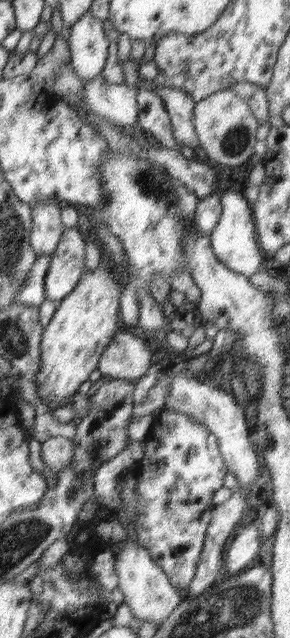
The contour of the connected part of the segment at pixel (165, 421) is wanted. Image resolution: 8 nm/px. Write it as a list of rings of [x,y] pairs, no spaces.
[[[163,409],[156,415],[156,422],[143,438],[145,442],[144,458],[135,462],[130,476],[138,479],[137,521],[134,530],[139,544],[150,553],[152,560],[169,576],[174,588],[188,588],[194,578],[201,550],[205,541],[208,523],[215,504],[212,501],[215,492],[223,487],[228,467],[219,449],[217,436],[198,424],[194,418]]]

